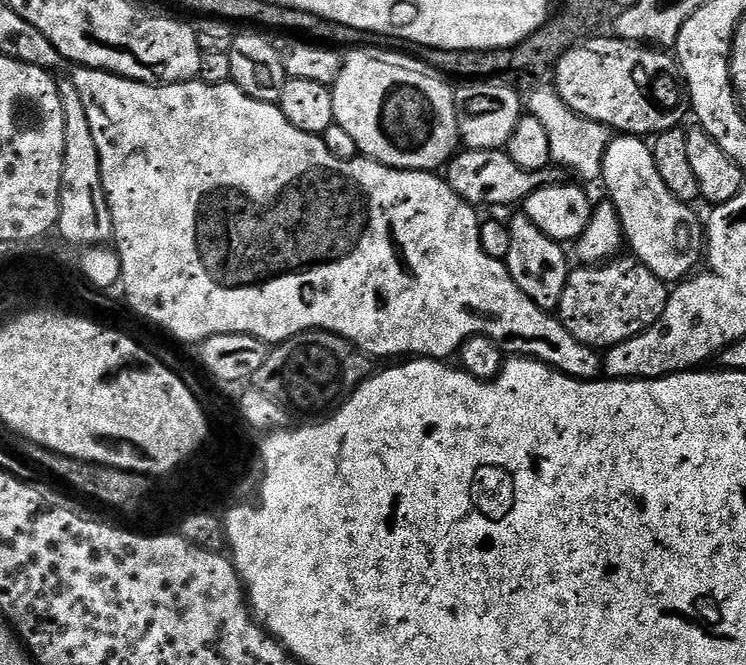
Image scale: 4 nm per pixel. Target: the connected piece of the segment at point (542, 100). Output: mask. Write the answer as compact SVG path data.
M552 86L540 88L526 96L526 108L534 118L538 118L538 122L542 122L546 138L550 138L550 154L559 167L565 170L573 168L581 176L581 181L601 179L604 171L604 151L608 149L610 139L610 129L606 125L587 120L570 110Z

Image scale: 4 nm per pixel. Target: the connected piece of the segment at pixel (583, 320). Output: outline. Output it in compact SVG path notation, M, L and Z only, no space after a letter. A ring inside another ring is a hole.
M631 254L613 258L599 266L576 266L569 271L558 319L564 328L586 346L607 350L645 332L666 310L670 288Z

